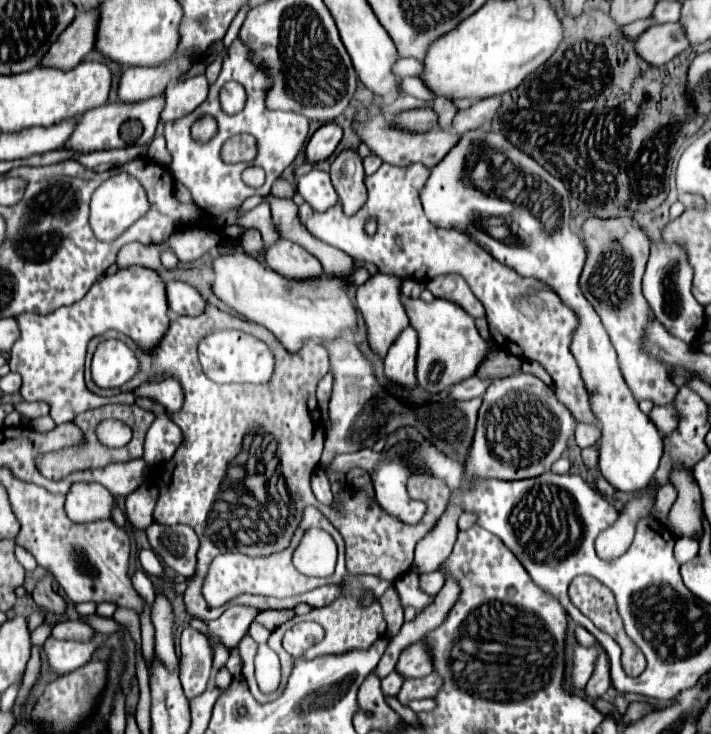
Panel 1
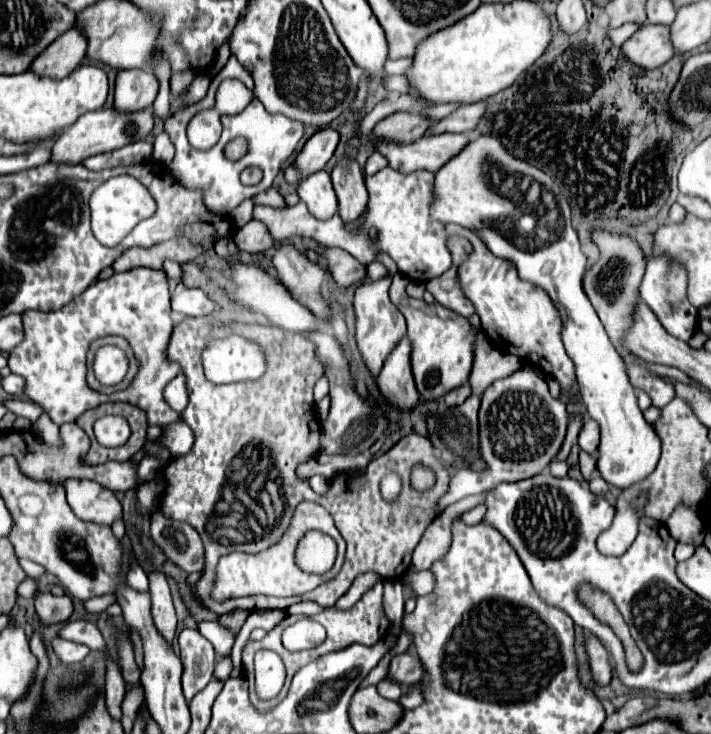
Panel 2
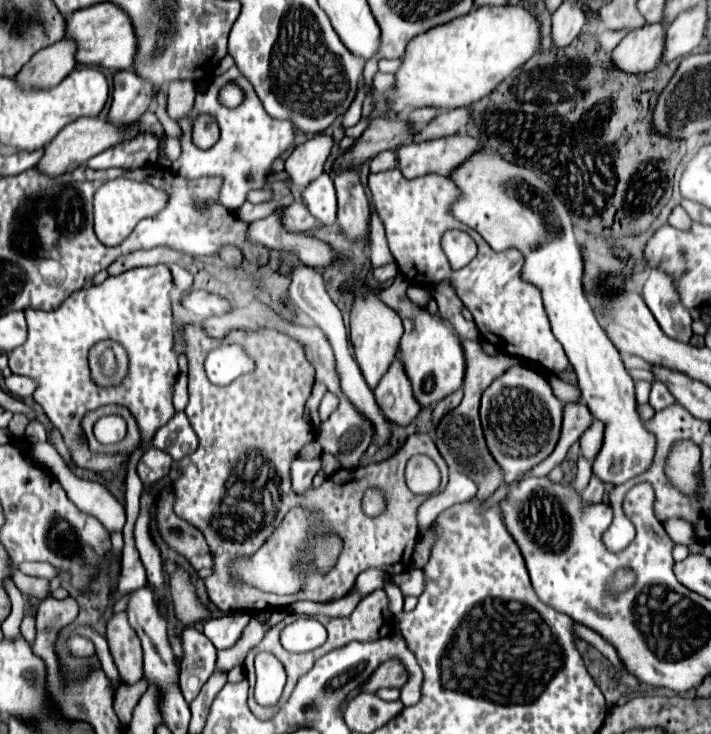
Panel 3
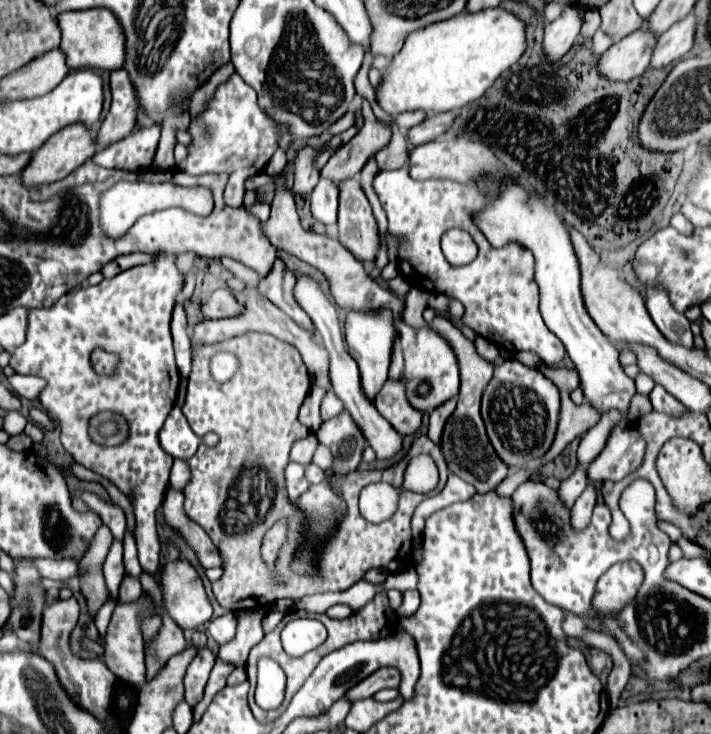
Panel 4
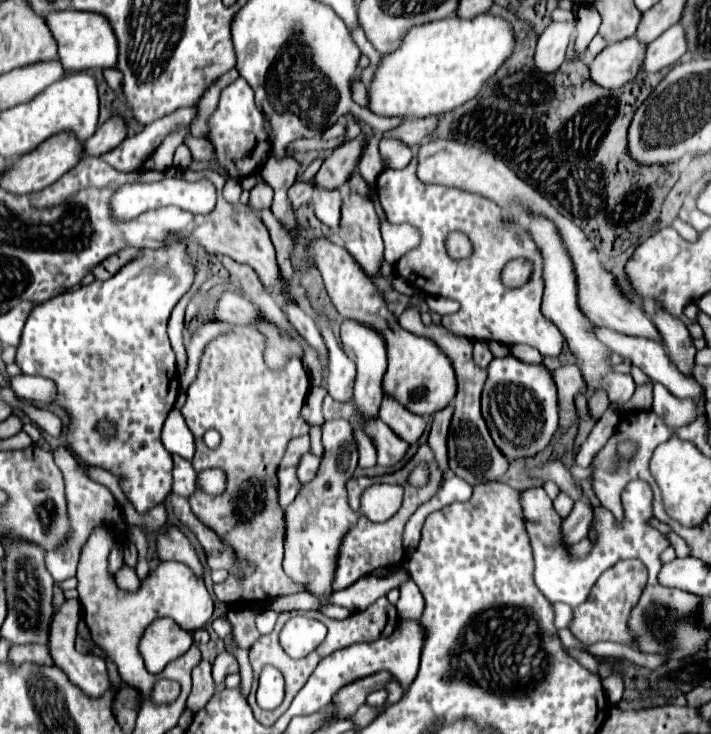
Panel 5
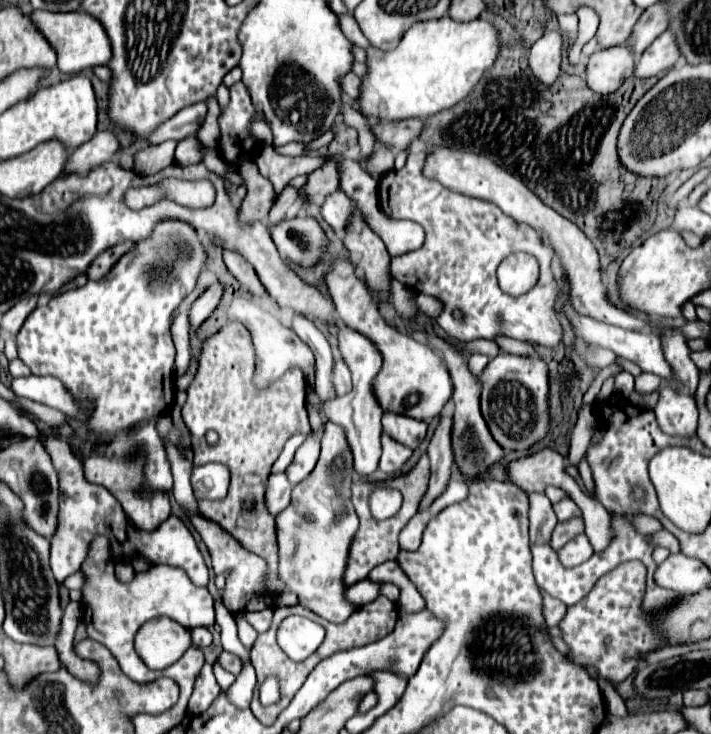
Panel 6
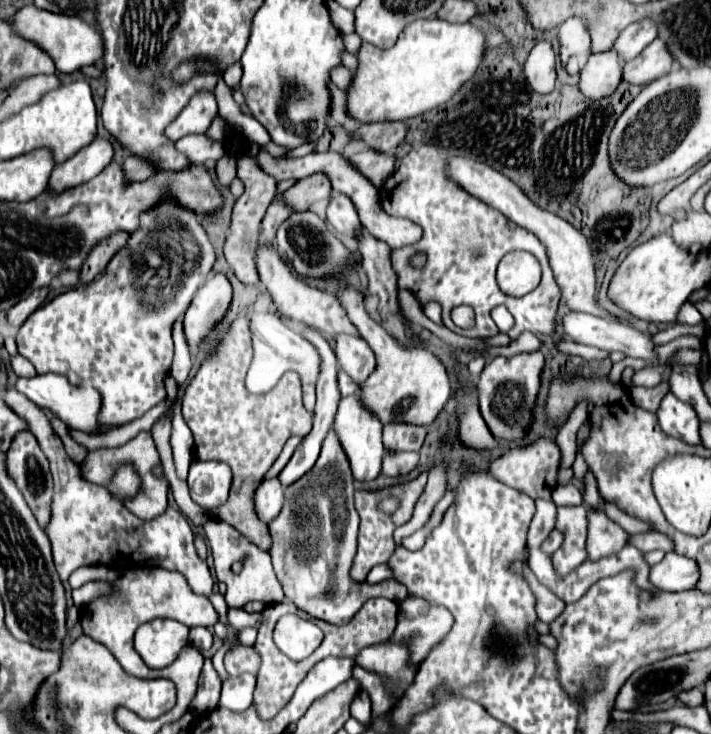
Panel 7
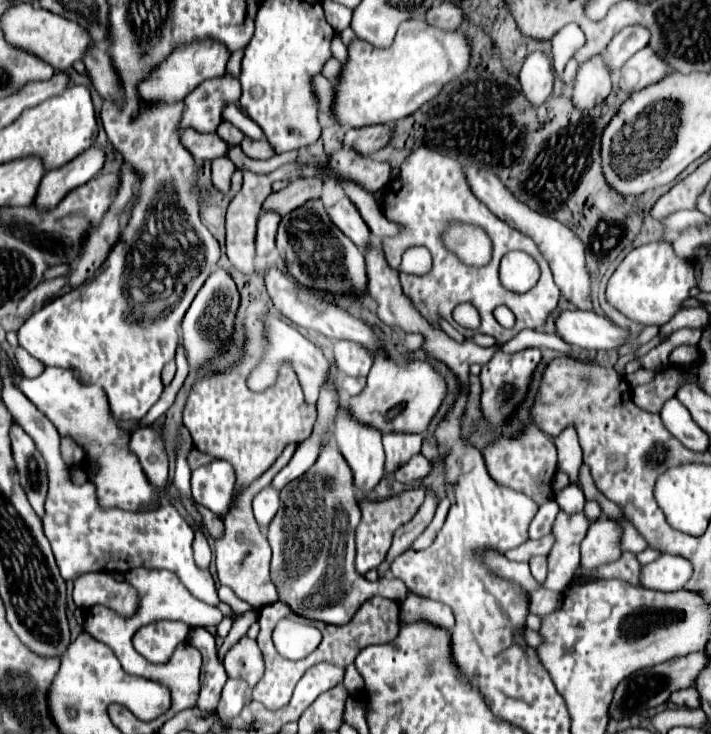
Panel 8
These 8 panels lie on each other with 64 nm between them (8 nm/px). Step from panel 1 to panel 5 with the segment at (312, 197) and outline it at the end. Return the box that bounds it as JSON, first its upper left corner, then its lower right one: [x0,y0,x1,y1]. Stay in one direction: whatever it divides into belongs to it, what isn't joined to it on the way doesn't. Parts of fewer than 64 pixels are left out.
[314,190,342,228]

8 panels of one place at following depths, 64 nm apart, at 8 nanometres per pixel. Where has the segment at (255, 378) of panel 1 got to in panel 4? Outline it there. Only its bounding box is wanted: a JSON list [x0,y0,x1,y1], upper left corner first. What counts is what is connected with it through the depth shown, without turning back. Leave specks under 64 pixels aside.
[212,352,238,382]

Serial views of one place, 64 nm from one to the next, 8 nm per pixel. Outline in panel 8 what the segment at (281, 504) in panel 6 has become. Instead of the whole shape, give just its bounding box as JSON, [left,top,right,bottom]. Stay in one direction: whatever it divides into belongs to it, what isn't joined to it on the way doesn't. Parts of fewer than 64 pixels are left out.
[252,486,280,530]

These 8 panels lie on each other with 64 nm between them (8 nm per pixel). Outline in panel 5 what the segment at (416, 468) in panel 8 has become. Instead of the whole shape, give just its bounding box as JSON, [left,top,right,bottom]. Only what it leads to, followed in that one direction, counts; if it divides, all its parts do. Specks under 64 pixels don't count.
[366,420,408,468]

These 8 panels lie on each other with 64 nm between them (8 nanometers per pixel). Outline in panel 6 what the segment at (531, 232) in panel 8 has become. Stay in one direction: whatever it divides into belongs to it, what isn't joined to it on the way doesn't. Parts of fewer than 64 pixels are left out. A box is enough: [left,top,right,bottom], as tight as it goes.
[424,146,650,330]

